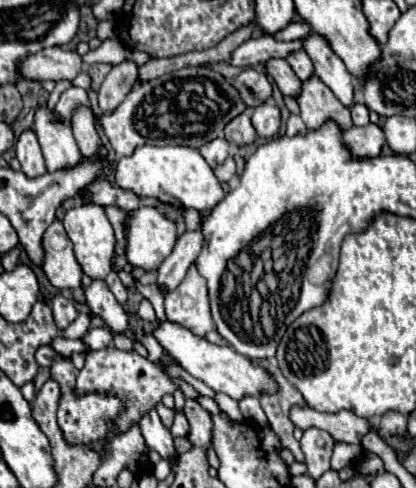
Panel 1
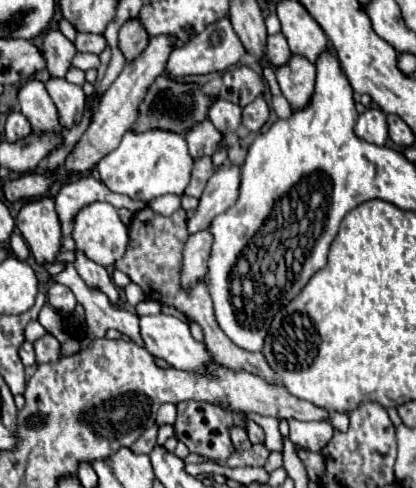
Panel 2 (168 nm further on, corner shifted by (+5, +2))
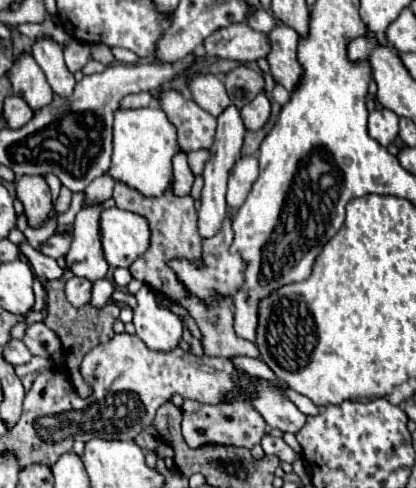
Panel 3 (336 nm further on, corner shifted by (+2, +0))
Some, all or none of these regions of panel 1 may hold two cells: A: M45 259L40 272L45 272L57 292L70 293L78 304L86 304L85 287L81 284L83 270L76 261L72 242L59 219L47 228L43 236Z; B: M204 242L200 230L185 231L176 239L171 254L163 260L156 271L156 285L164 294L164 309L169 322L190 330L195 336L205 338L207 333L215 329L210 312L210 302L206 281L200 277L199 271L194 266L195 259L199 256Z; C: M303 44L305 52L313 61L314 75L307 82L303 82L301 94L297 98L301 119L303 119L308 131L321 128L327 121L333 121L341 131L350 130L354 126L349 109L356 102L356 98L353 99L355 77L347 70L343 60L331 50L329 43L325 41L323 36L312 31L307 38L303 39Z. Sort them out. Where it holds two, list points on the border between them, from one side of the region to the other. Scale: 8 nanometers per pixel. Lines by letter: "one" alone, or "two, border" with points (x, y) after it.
A: one
B: two, border (193, 265), (186, 270), (186, 274), (180, 282), (171, 291), (167, 291), (164, 294)
C: two, border (314, 74), (331, 92), (348, 109)

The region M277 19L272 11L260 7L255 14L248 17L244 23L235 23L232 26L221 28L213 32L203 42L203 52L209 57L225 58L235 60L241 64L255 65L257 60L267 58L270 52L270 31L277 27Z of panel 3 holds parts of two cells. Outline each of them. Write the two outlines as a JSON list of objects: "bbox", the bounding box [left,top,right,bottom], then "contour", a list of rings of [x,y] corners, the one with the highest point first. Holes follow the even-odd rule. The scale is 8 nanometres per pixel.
[{"bbox":[247,7,277,33],"contour":[[[260,7],[255,14],[252,14],[248,17],[247,23],[252,30],[258,32],[270,33],[274,30],[274,27],[277,27],[277,19],[273,16],[272,11],[265,10],[263,7]]]},{"bbox":[203,22,270,65],"contour":[[[245,22],[235,23],[213,32],[203,42],[203,52],[209,57],[255,65],[257,60],[267,58],[270,36],[269,33],[252,30]]]}]

